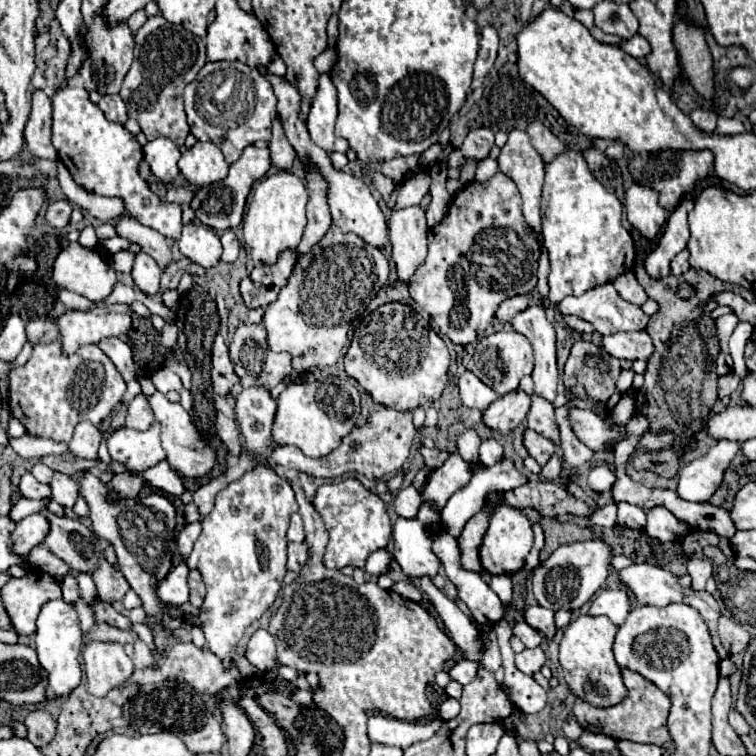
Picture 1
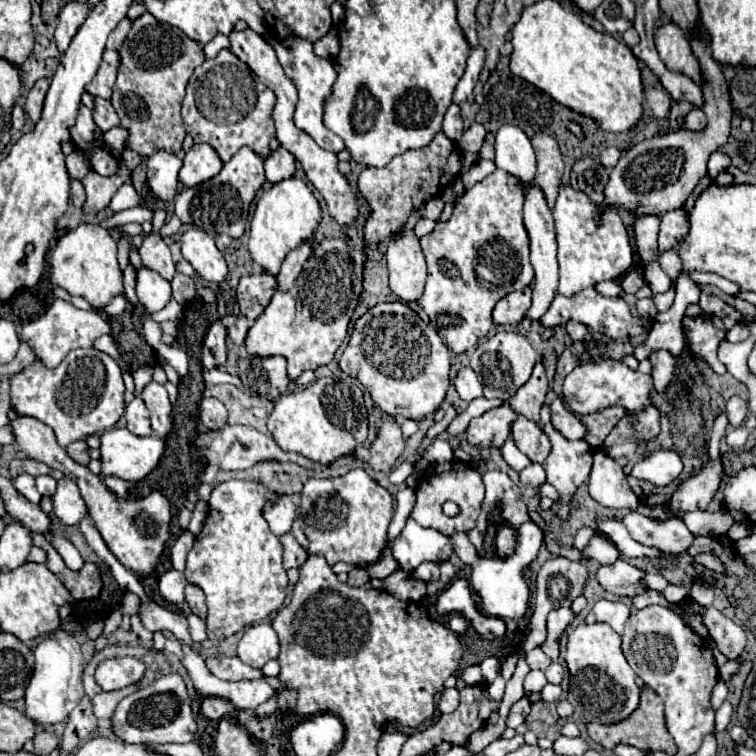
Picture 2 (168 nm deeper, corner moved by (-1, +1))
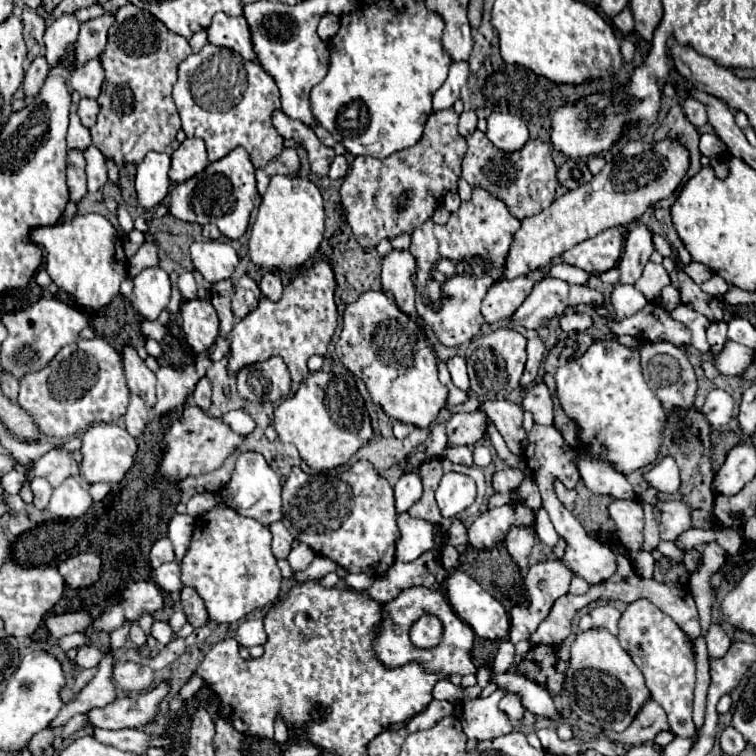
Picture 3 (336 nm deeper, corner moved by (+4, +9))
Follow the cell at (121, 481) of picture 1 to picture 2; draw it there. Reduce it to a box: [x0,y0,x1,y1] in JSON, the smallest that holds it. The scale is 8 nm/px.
[104,478,128,498]

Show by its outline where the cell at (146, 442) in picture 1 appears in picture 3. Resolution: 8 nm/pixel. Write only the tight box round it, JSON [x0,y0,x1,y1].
[81,424,137,482]

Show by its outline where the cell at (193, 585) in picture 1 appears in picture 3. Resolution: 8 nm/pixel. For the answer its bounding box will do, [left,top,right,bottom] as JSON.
[181,586,207,628]

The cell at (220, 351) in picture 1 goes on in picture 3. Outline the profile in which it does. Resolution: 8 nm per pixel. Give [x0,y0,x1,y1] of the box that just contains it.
[181,300,219,352]

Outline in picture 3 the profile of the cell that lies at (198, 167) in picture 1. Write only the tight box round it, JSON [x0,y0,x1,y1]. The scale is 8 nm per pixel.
[169,138,209,182]

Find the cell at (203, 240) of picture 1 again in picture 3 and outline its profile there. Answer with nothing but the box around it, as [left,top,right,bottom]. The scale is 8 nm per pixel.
[189,240,239,282]

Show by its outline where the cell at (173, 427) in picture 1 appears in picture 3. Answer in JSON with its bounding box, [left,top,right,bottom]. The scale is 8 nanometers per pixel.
[123,346,157,408]

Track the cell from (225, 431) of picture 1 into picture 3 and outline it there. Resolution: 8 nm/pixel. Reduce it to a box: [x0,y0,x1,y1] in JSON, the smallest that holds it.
[193,376,211,410]

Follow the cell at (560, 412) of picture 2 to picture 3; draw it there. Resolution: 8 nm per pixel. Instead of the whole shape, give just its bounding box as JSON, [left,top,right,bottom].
[523,382,555,424]

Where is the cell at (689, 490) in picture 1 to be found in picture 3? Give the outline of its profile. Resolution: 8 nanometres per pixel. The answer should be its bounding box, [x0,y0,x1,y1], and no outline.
[655,500,691,540]

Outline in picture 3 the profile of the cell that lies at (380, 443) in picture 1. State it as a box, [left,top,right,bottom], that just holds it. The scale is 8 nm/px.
[159,406,243,480]

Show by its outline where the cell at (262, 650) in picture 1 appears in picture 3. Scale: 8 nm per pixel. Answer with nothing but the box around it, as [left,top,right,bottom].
[235,618,267,648]

